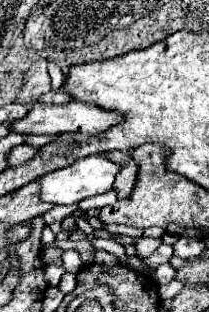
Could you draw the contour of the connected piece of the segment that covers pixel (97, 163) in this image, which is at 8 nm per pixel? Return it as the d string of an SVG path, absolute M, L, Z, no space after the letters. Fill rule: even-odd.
M99 154L79 158L71 166L55 170L55 172L49 172L43 178L39 178L41 200L49 202L49 204L77 204L83 198L105 194L105 192L111 190L113 180L115 180L115 176L117 176L117 172L121 168L123 168L123 164L115 164L115 162L111 162L111 160L107 160L107 158L99 156Z

